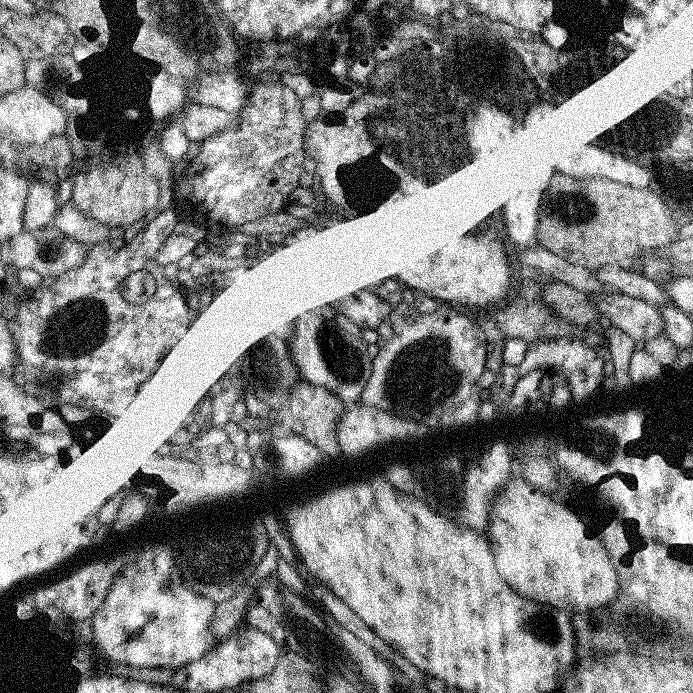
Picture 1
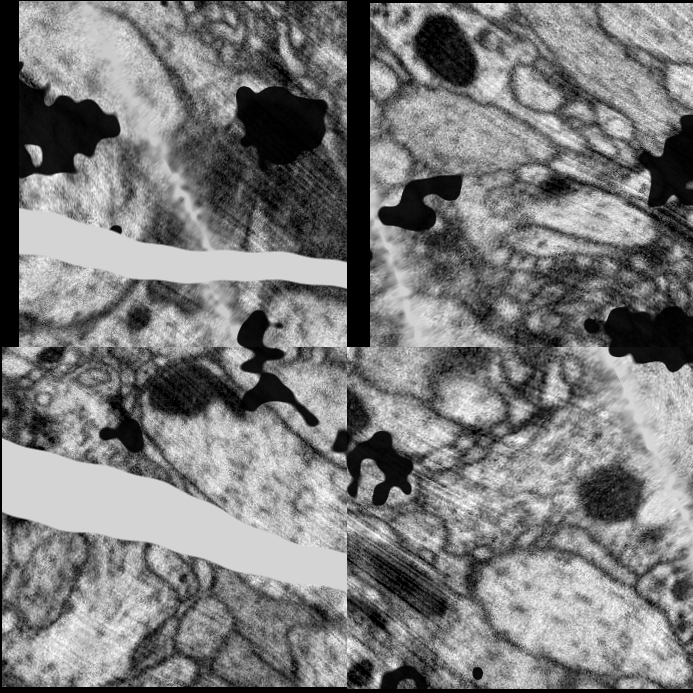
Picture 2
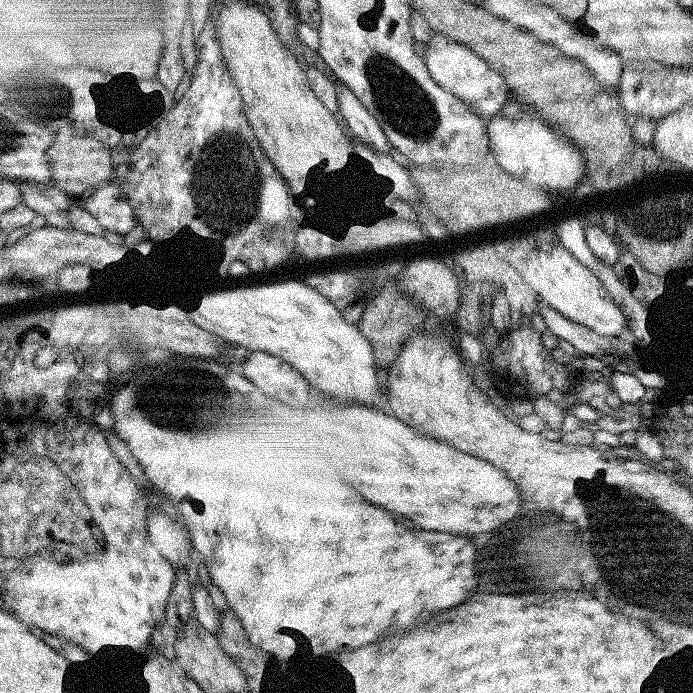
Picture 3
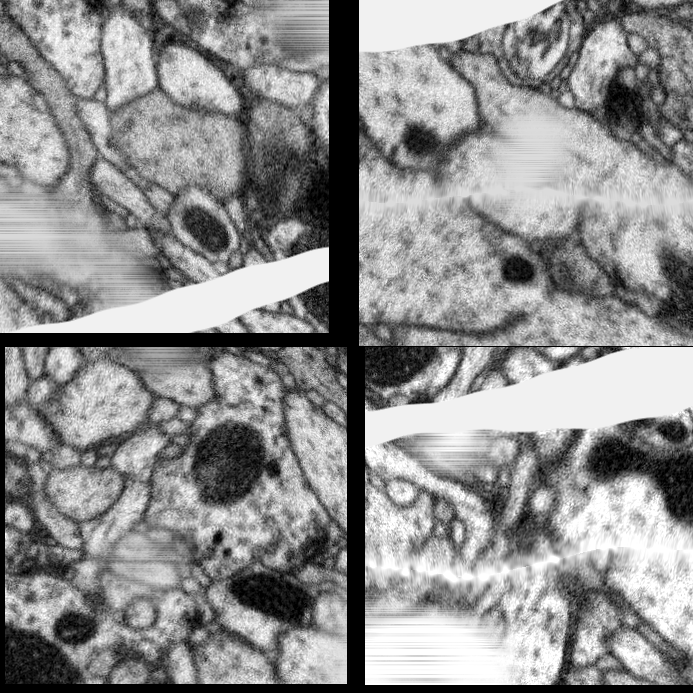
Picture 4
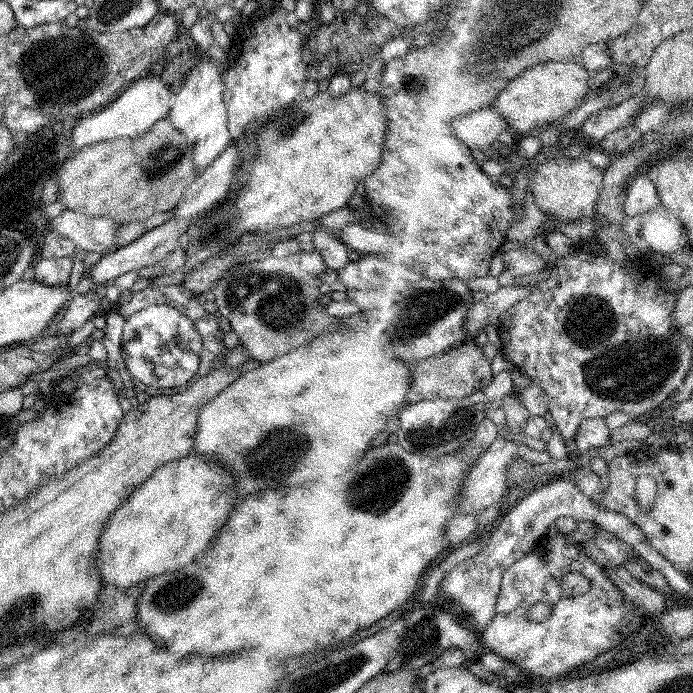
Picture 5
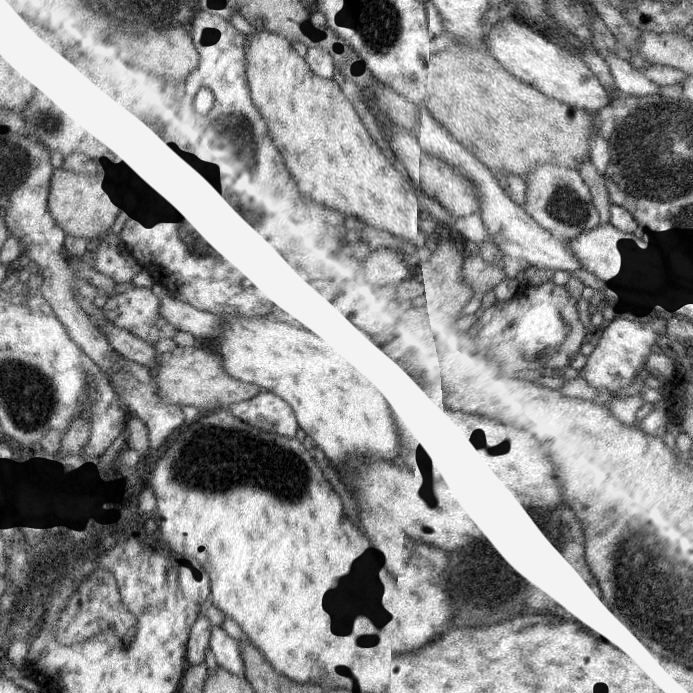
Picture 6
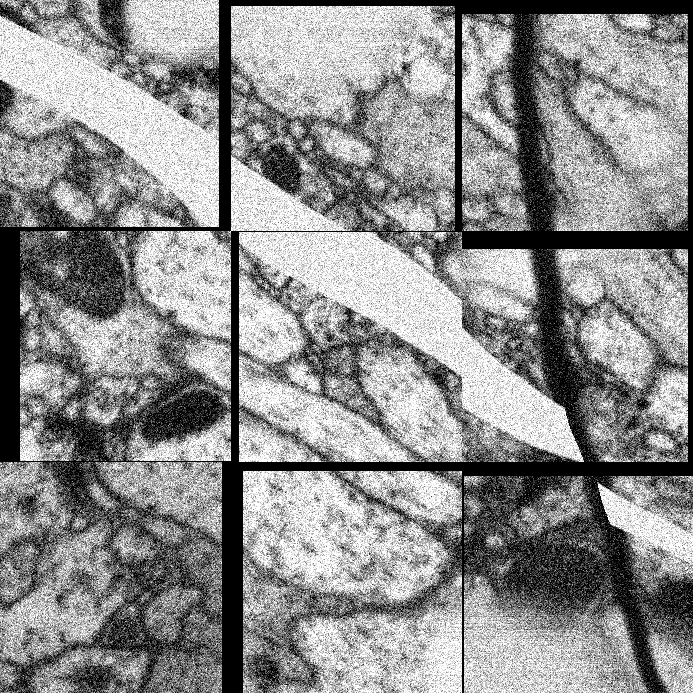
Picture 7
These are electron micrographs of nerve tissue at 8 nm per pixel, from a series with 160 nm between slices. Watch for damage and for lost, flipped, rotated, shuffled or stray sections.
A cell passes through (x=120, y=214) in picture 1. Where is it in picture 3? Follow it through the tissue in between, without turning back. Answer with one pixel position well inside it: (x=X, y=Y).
(x=80, y=164)

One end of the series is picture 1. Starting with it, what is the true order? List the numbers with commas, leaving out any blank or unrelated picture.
1, 5, 4, 6, 3, 2, 7

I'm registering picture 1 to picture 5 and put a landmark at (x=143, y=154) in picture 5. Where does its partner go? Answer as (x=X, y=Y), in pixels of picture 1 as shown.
(x=568, y=199)

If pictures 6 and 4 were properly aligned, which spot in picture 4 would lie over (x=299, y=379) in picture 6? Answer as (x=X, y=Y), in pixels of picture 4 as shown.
(x=309, y=674)

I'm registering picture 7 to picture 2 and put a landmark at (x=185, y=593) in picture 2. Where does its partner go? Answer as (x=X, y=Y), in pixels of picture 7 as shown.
(x=164, y=579)

